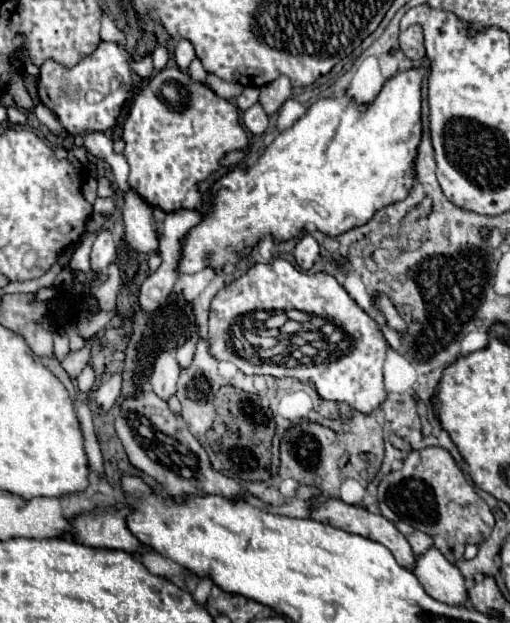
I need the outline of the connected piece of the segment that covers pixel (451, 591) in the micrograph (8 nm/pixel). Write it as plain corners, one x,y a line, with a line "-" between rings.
434,547
416,557
412,573
418,577
424,591
436,601
462,605
468,599
462,573

